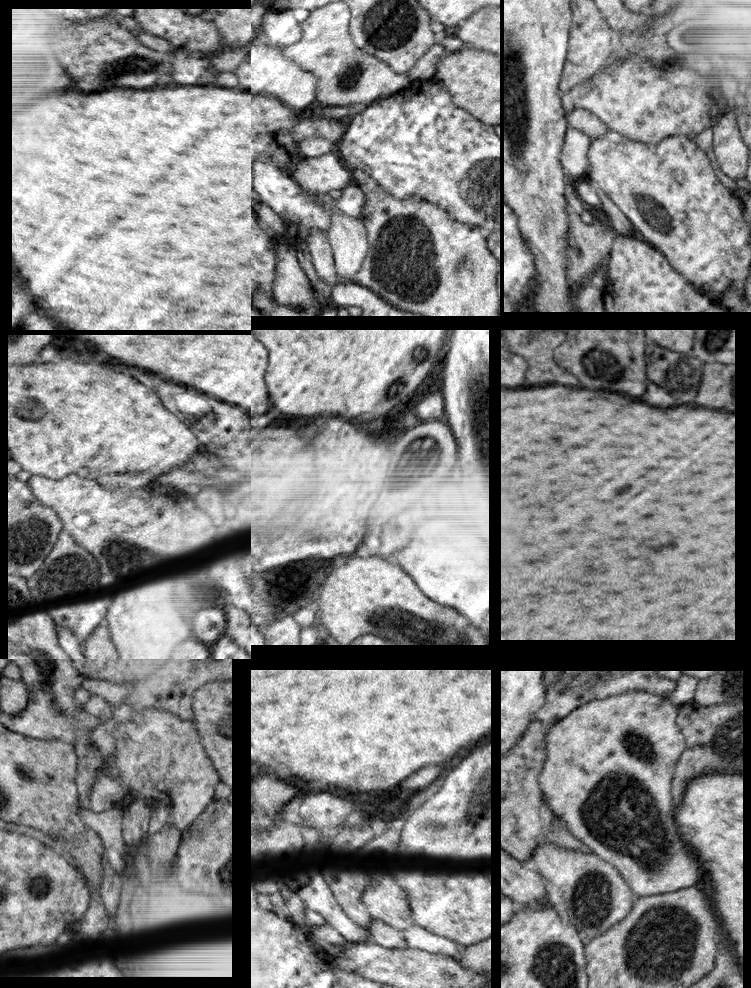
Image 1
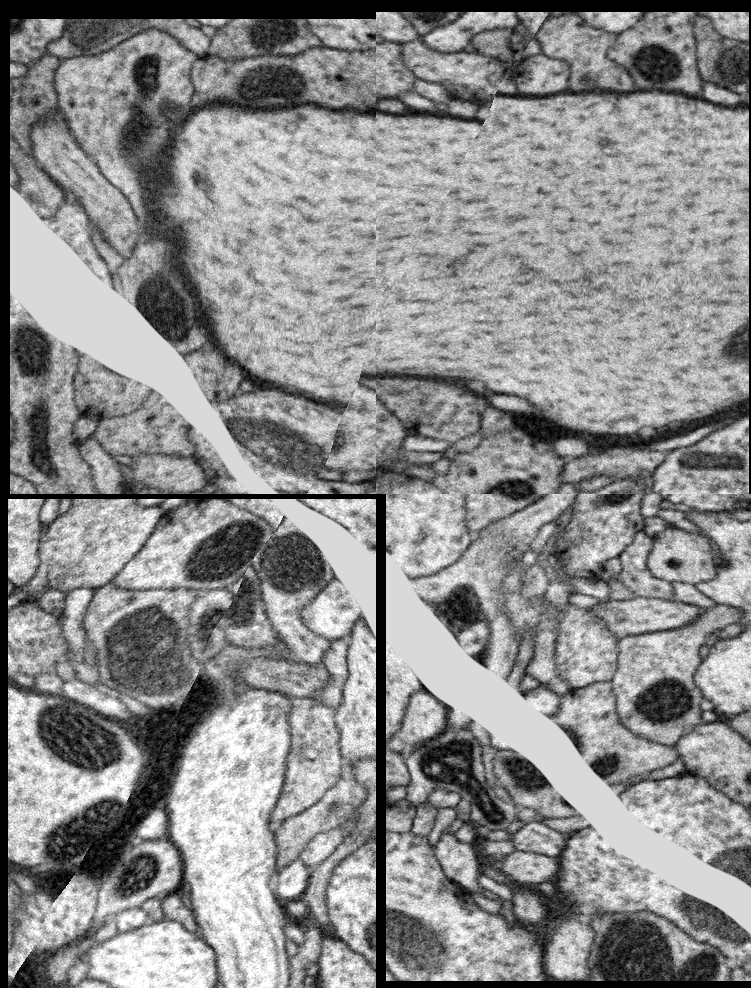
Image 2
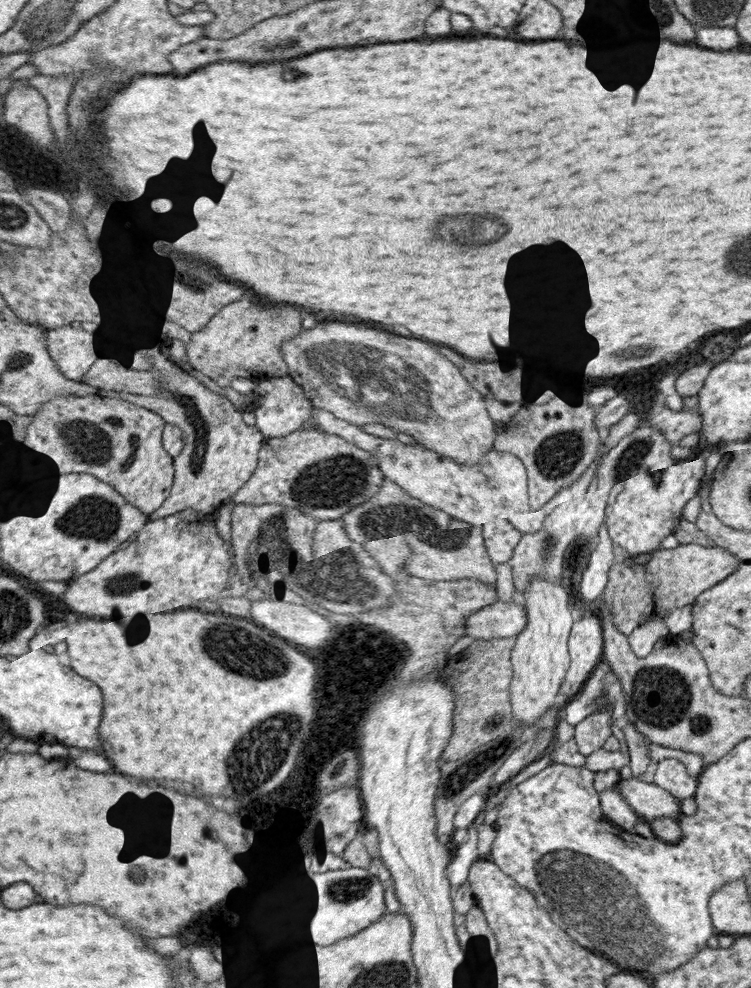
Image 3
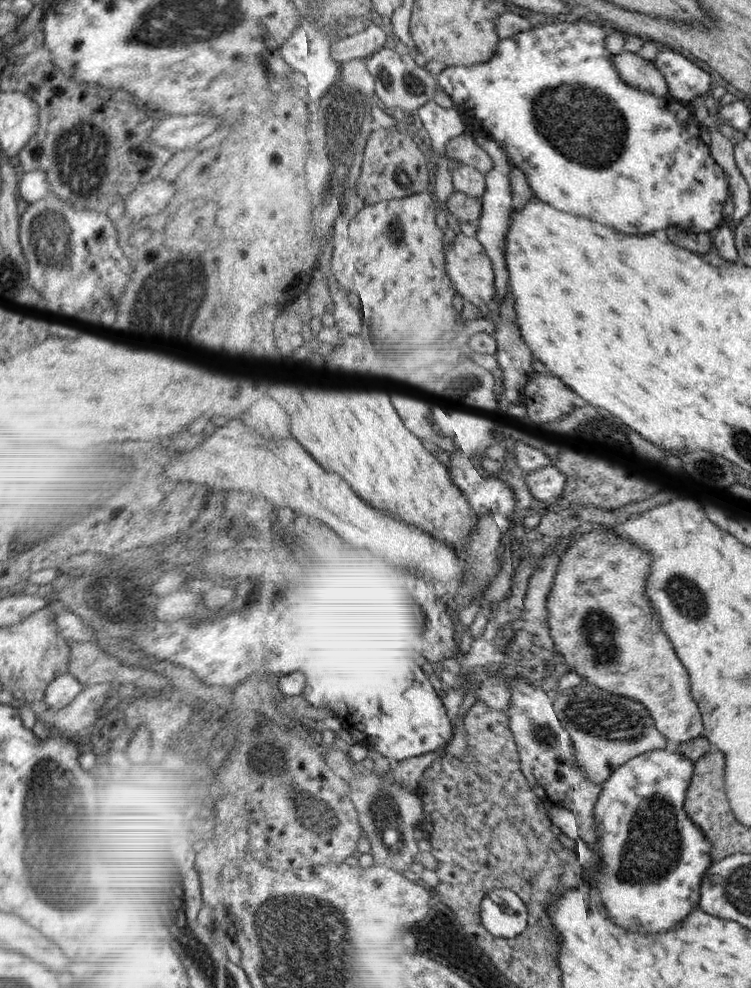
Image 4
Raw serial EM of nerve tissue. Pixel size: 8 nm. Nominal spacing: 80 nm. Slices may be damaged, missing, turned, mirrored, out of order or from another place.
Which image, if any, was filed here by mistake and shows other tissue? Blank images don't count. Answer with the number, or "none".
4

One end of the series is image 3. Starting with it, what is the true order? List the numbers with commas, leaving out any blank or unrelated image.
3, 2, 1

